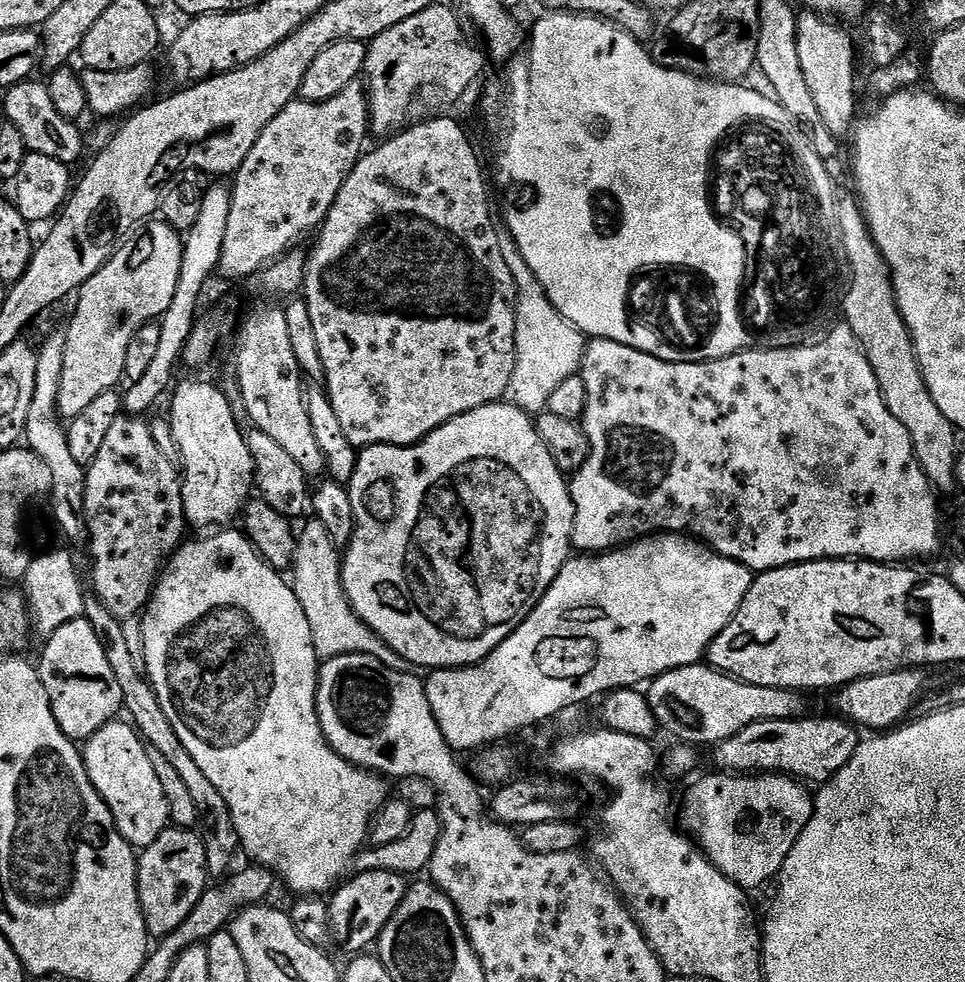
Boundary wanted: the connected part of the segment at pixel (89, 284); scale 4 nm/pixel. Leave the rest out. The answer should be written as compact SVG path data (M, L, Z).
M149 218L143 224L137 224L126 239L117 248L114 255L81 286L75 297L76 309L72 312L72 321L66 325L65 365L62 366L62 382L58 389L57 410L65 421L73 420L98 394L106 394L117 387L119 380L125 379L126 350L130 338L138 334L143 324L159 321L171 306L175 291L178 290L179 271L182 270L184 240L159 218Z

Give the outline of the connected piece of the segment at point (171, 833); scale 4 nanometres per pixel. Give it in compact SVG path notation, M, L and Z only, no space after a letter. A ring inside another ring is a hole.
M169 826L165 832L158 834L158 842L139 853L136 877L149 937L170 935L198 905L210 884L208 850L203 835L191 828Z

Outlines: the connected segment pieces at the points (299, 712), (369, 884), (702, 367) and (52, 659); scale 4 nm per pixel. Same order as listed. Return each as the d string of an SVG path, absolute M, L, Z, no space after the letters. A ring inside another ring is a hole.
M216 530L208 536L205 540L192 540L189 539L187 542L181 543L180 547L172 553L167 564L164 565L156 582L156 587L152 589L152 597L148 600L148 607L144 609L142 613L141 623L141 636L144 639L145 646L145 658L142 663L143 671L146 673L146 679L151 684L152 690L156 692L158 702L161 703L161 708L166 712L166 716L169 719L170 725L173 726L178 739L184 747L190 757L194 758L198 762L199 768L202 770L202 774L206 774L206 778L210 778L210 783L213 784L218 790L218 794L222 794L222 798L226 798L226 806L230 806L230 818L234 822L234 830L238 834L240 839L240 847L243 855L248 855L249 861L255 862L262 868L268 868L269 871L275 873L277 877L289 888L290 891L296 892L300 896L315 896L317 894L328 894L333 891L341 883L344 871L349 867L353 867L354 861L357 856L360 855L362 849L365 847L366 841L368 840L368 832L372 829L372 818L380 811L384 801L389 799L390 792L388 792L389 781L385 777L374 773L367 772L365 768L360 768L356 764L351 764L346 758L342 758L336 753L333 748L328 744L327 738L324 736L324 731L320 725L320 719L316 713L316 682L318 679L318 657L314 646L312 645L312 639L310 638L310 622L306 622L306 614L302 614L302 606L298 602L296 592L292 589L291 583L287 579L284 580L277 569L272 568L268 565L263 558L256 553L256 548L253 546L252 541L248 539L247 535L243 531L237 530L237 532L228 532L232 530Z
M390 870L357 871L355 875L349 884L341 883L331 893L327 901L328 926L333 941L349 948L352 954L360 954L379 941L382 930L386 930L390 918L394 918L398 906L402 906L402 898L406 898L410 884L405 877Z
M840 322L836 329L829 331L823 338L805 344L802 348L750 348L743 352L736 352L733 356L727 356L721 360L707 360L697 364L675 364L654 358L642 350L634 350L622 342L613 340L593 339L584 349L584 364L580 367L578 375L584 379L584 414L582 427L584 435L588 437L588 457L586 462L574 473L570 480L572 490L572 501L576 517L572 527L572 546L584 554L599 554L610 552L614 548L622 548L625 544L631 544L633 540L640 540L643 536L674 532L687 534L713 548L718 554L722 554L731 560L737 560L742 566L746 566L754 574L769 572L775 568L785 568L791 564L805 564L811 560L874 560L877 562L916 562L919 556L932 556L940 548L940 504L938 493L932 487L923 473L922 466L915 456L915 448L912 445L910 434L905 426L898 422L897 418L887 409L883 400L882 390L879 389L878 379L870 368L866 354L860 348L858 338L854 336L853 330L845 322Z
M81 618L74 622L66 622L62 630L54 630L54 634L43 641L44 653L38 659L38 671L42 686L46 686L46 694L50 698L50 706L58 726L68 737L77 742L89 740L102 726L111 724L121 715L124 707L122 689L114 678L114 672L110 668L109 659L98 642L98 636L94 627Z

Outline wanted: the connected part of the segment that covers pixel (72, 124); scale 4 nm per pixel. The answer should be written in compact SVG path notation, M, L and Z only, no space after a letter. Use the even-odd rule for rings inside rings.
M26 78L22 83L7 89L4 96L4 112L7 123L13 124L22 134L22 142L26 142L29 152L46 154L46 158L54 158L58 162L72 166L84 152L84 136L80 133L80 124L74 120L62 118L50 99L47 83L40 84L36 78Z

